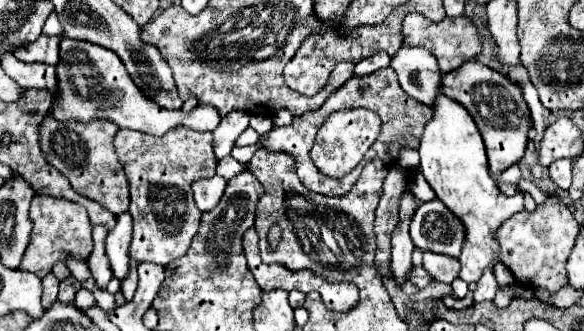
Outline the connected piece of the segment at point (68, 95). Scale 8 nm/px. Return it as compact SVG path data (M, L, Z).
M62 38L60 42L60 62L56 66L58 78L60 78L60 100L56 100L52 116L58 120L80 120L88 122L94 118L106 118L116 122L120 128L146 132L152 136L164 136L170 128L176 126L188 126L198 132L212 132L218 122L220 114L212 104L198 104L190 112L182 110L166 110L158 104L152 104L136 84L132 84L132 78L126 76L124 64L120 64L120 58L106 48L94 46L90 42Z

